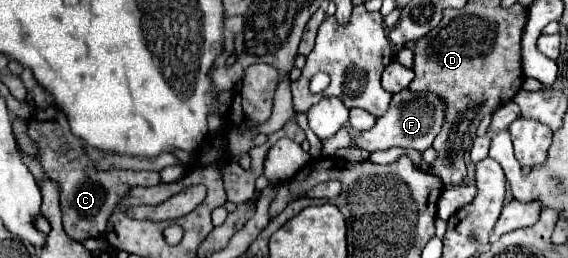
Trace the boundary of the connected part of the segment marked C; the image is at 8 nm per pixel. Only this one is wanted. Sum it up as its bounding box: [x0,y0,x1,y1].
[28,110,160,242]

